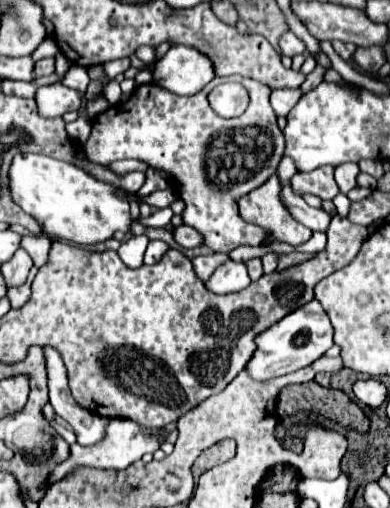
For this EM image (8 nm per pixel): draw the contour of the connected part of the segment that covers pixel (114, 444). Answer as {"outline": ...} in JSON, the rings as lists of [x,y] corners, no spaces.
{"outline":[[[114,419],[110,421],[108,429],[106,429],[106,437],[102,443],[98,445],[92,445],[92,447],[82,447],[78,443],[70,445],[70,457],[62,463],[58,463],[46,477],[46,481],[42,485],[38,485],[38,491],[48,491],[50,485],[54,485],[54,481],[62,481],[62,477],[66,477],[66,473],[72,473],[74,469],[80,469],[80,467],[92,467],[92,469],[126,469],[130,463],[138,461],[144,453],[154,453],[158,449],[158,441],[156,439],[150,439],[150,437],[144,437],[140,427],[130,421],[130,419]]]}

